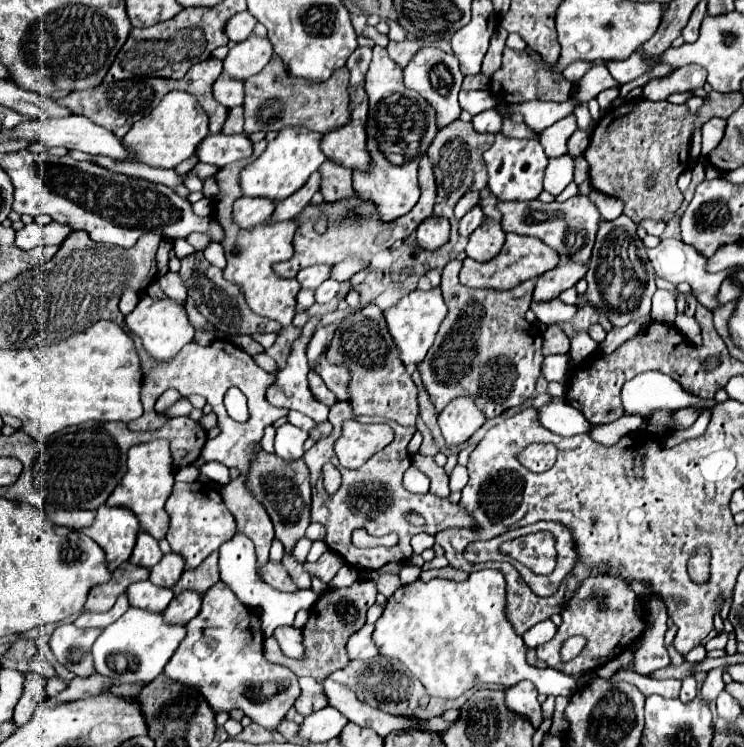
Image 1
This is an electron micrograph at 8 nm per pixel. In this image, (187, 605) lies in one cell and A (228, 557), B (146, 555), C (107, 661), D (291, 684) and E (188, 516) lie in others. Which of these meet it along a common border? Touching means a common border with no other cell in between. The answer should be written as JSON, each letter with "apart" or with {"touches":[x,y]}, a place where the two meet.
{"A":"apart","B":"apart","C":{"touches":[170,624]},"D":{"touches":[197,614]},"E":"apart"}

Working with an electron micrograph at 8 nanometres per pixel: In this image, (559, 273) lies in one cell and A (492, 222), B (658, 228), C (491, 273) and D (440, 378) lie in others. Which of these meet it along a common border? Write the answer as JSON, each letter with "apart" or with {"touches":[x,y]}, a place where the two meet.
{"A":"apart","B":"apart","C":{"touches":[549,270]},"D":{"touches":[533,290]}}

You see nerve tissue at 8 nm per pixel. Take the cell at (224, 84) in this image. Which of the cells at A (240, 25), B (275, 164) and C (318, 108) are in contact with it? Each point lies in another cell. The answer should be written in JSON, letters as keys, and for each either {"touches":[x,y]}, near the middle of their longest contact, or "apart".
{"A":"apart","B":"apart","C":{"touches":[243,93]}}

